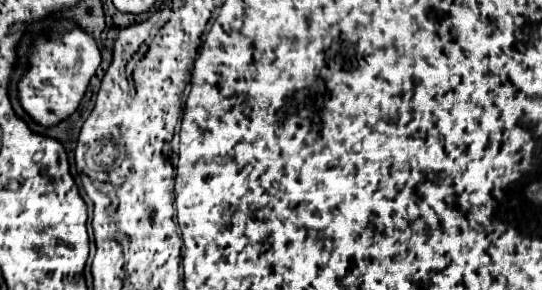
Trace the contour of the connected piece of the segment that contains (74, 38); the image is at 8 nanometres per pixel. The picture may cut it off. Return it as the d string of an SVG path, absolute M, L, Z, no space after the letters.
M61 22L55 26L55 32L57 36L33 46L33 54L29 58L31 68L19 82L19 98L23 108L43 126L53 126L77 110L89 80L101 62L93 36L85 34L75 24Z

